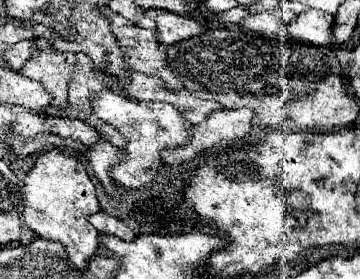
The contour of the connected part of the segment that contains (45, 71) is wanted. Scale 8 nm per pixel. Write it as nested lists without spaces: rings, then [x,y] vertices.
[[[37,38],[37,50],[33,58],[23,68],[23,76],[37,80],[49,94],[53,94],[53,108],[63,110],[67,102],[67,92],[71,84],[71,74],[75,72],[75,54],[59,52],[45,38]]]

